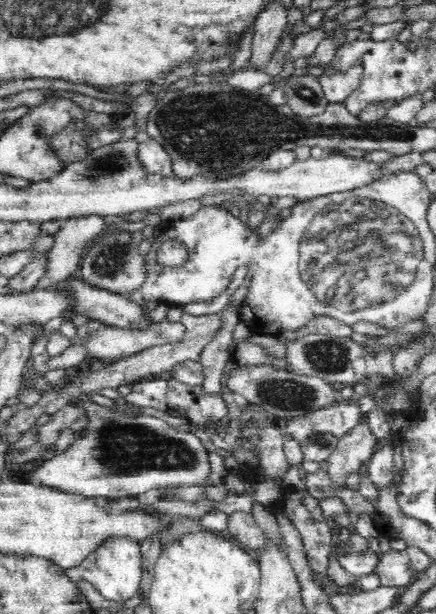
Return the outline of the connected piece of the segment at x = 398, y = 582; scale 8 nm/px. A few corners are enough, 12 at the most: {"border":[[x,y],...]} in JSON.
{"border":[[406,550],[380,556],[381,586],[405,589],[416,579]]}

